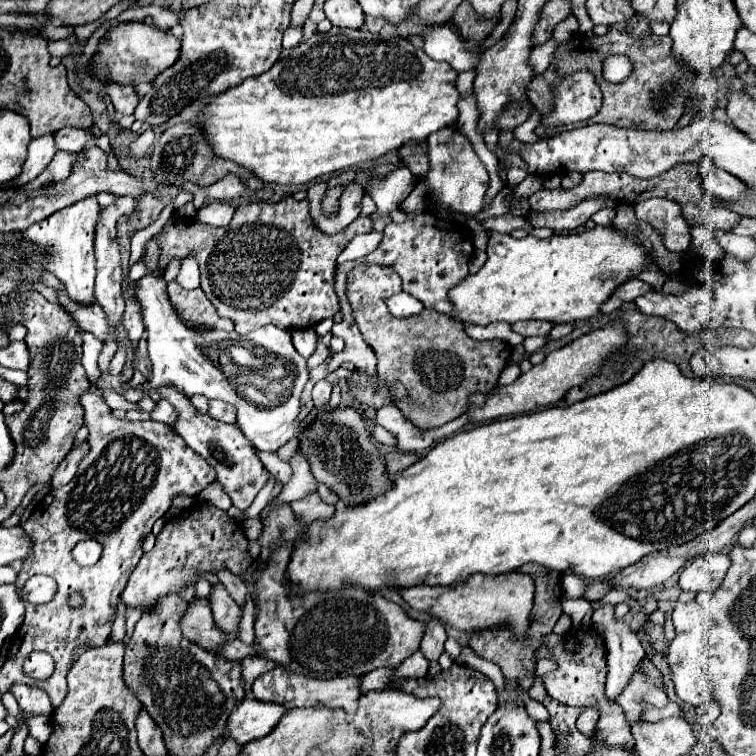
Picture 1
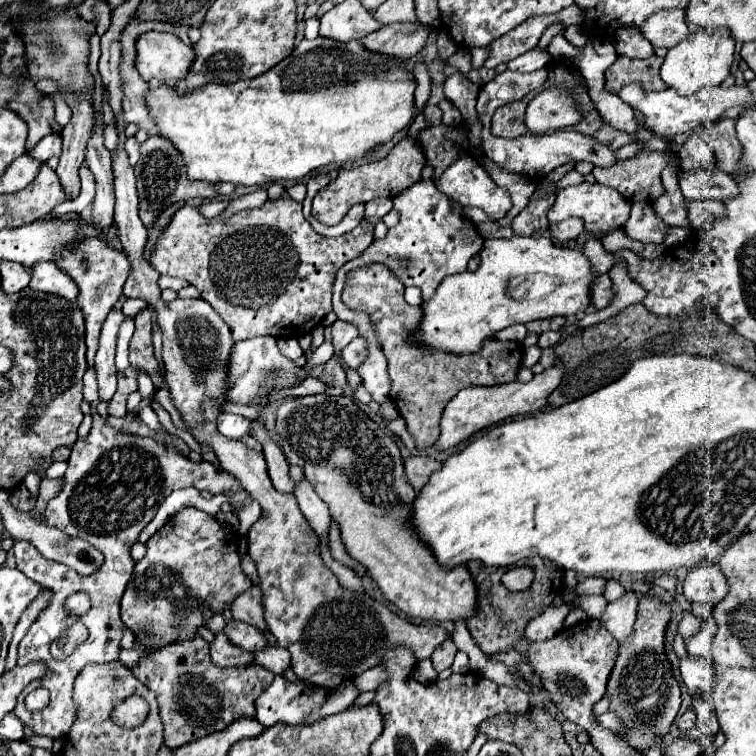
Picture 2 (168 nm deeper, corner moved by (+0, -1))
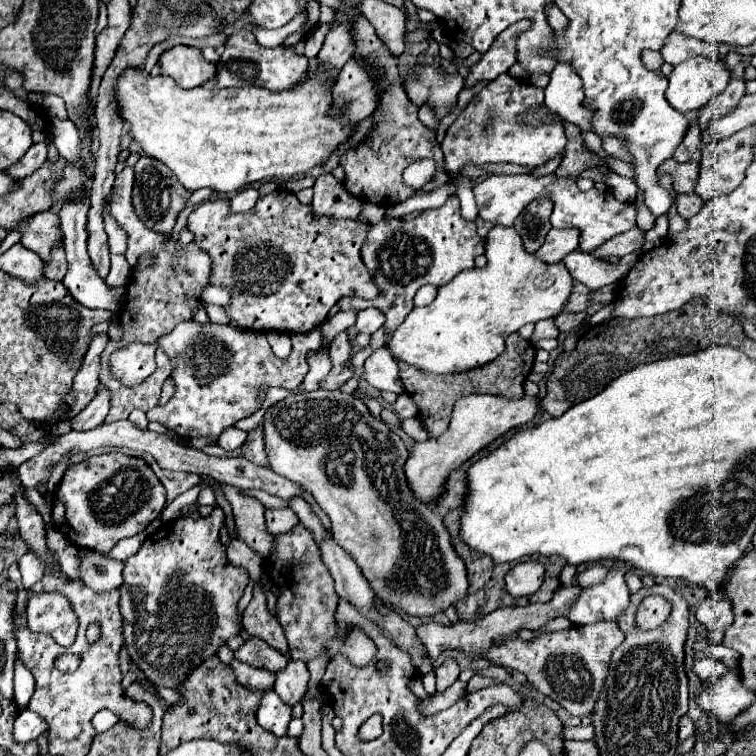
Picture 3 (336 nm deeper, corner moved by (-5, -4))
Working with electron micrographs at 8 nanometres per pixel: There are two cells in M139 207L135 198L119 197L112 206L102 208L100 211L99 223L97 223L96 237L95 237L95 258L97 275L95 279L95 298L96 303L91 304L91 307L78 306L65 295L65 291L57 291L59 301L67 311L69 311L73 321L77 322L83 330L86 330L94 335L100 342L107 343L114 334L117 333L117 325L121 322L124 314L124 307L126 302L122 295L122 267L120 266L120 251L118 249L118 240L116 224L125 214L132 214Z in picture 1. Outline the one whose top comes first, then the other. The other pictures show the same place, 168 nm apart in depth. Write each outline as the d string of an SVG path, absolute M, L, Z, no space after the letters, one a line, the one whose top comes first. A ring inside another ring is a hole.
M119 197L116 202L112 203L112 206L102 208L100 211L99 223L97 223L96 237L95 237L95 258L97 275L95 279L95 298L96 303L103 308L104 313L108 317L111 323L111 330L113 334L117 333L117 325L121 322L124 314L124 307L126 302L122 295L122 267L120 266L120 251L118 249L118 240L116 224L125 214L132 214L136 211L136 207L139 207L135 198L131 197Z
M57 291L59 301L69 311L73 321L77 322L83 330L94 335L100 342L107 343L114 334L111 330L111 323L99 304L91 304L91 307L78 306L65 295L65 291Z

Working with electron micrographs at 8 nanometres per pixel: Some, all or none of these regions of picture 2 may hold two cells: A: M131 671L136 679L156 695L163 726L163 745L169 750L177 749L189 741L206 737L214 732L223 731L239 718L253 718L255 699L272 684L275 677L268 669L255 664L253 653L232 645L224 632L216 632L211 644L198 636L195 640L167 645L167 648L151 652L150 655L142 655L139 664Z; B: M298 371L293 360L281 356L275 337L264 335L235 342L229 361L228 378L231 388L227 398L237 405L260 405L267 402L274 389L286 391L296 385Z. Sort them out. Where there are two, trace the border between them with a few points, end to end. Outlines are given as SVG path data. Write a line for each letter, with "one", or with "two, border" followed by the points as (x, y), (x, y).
A: two, border (210, 644), (209, 655), (216, 665), (233, 667), (255, 664)
B: one

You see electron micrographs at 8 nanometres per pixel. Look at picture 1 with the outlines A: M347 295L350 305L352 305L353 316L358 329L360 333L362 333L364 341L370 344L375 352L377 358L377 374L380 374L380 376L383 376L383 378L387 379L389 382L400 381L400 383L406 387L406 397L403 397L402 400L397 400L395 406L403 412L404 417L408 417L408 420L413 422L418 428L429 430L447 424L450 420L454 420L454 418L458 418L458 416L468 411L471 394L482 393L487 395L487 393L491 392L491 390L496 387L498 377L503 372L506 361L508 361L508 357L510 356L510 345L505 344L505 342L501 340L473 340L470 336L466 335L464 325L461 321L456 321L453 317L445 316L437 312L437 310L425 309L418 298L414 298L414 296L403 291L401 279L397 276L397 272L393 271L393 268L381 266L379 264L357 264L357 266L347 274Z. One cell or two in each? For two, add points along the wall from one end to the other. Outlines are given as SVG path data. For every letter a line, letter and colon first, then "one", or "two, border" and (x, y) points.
A: two, border (402, 291), (397, 291), (385, 300), (388, 310), (394, 316), (407, 317), (425, 309)

